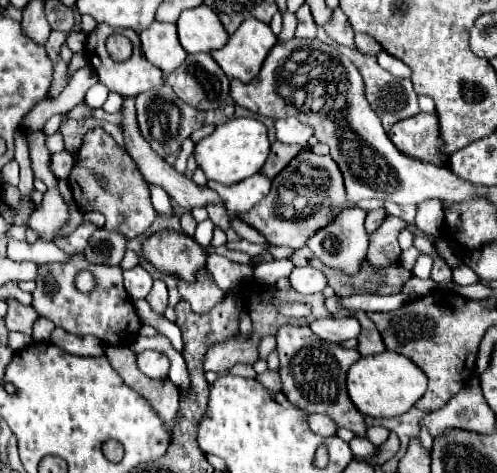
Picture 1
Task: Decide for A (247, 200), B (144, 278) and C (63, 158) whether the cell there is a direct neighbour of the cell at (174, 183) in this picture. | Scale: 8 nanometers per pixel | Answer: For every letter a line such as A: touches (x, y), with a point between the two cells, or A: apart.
A: touches (216, 192)
B: apart
C: apart

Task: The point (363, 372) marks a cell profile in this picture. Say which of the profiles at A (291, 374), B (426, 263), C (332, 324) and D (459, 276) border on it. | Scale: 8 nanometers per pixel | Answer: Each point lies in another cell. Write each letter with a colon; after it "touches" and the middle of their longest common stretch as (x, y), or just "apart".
A: touches (347, 390)
B: apart
C: apart
D: apart

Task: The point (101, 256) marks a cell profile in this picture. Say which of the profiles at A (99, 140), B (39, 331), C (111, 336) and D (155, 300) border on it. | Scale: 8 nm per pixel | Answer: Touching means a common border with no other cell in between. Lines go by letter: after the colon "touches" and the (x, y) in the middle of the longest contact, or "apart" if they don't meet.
A: touches (117, 229)
B: apart
C: touches (98, 264)
D: apart

